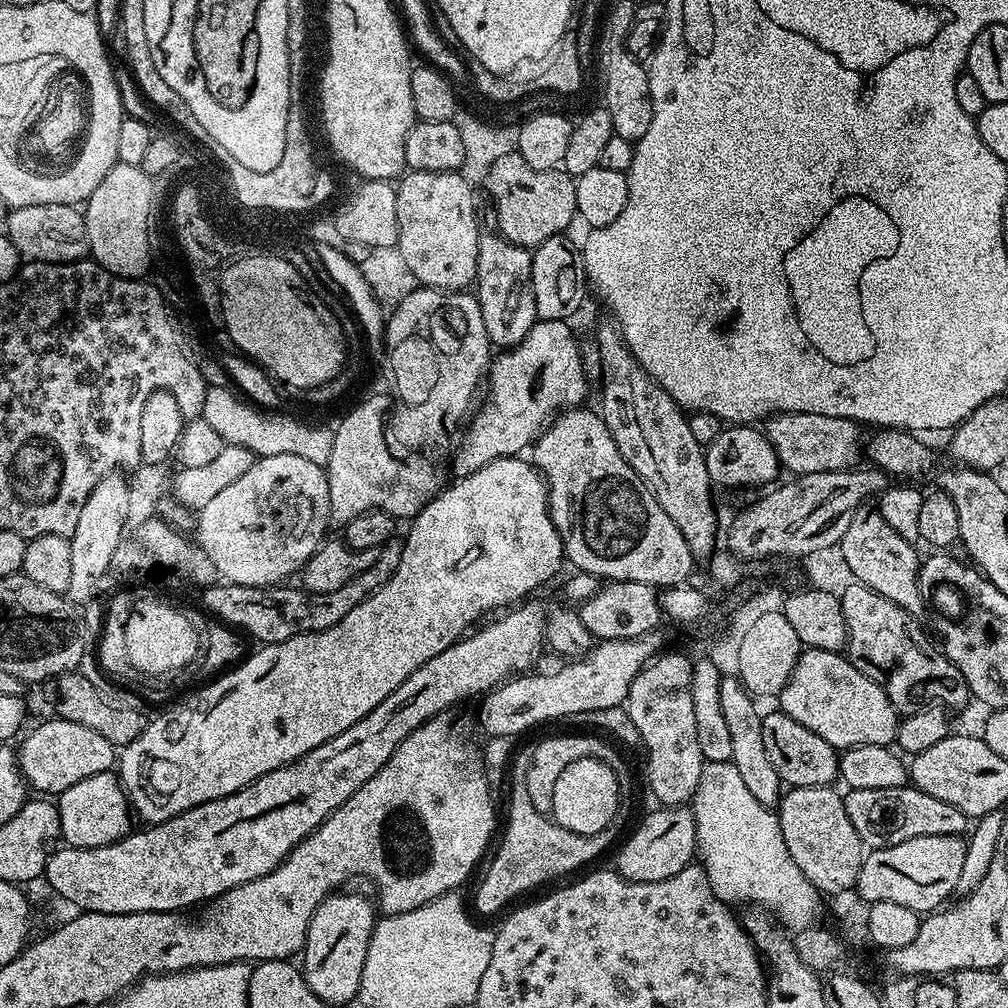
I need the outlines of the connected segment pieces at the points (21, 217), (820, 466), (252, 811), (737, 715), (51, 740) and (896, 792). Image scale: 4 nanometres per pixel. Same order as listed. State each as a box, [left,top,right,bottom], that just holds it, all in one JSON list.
[[6,204,89,264],[762,412,862,476],[43,602,546,914],[720,674,782,809],[18,719,118,794],[843,786,970,850]]

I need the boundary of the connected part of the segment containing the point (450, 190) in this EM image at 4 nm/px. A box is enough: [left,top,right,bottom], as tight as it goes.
[396,171,482,292]

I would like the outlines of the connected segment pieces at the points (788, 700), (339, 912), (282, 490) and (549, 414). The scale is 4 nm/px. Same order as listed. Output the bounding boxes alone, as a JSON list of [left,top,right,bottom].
[[778,648,898,750],[302,890,378,1006],[194,454,330,588],[452,319,588,477]]

